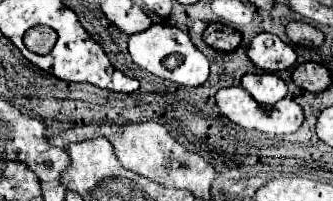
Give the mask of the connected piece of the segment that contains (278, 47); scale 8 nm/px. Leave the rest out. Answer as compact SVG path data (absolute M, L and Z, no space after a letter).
M257 34L247 48L247 56L259 70L271 74L291 68L297 60L293 46L285 44L275 34Z

